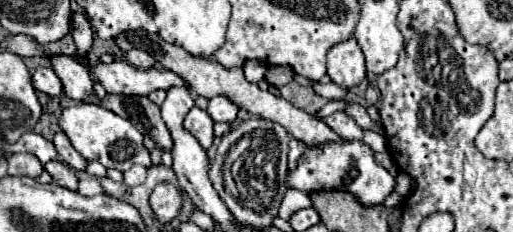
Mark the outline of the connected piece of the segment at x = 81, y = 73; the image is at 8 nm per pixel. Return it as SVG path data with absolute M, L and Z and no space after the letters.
M55 53L49 57L49 61L55 75L63 83L65 95L75 101L87 99L87 95L93 91L93 79L89 77L87 69L77 61L77 57Z

